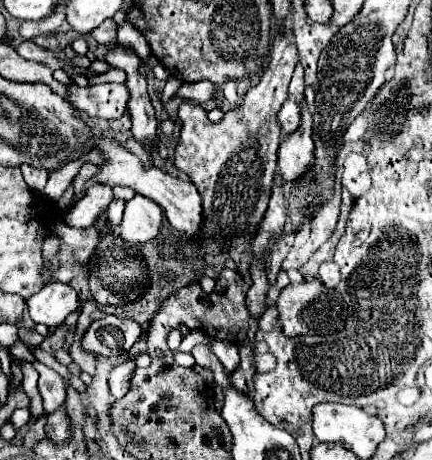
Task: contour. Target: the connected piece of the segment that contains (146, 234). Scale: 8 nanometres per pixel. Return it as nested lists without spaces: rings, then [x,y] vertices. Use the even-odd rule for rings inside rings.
[[[136,194],[130,202],[126,202],[122,224],[118,236],[128,244],[140,244],[152,240],[162,224],[162,210],[154,200]]]

